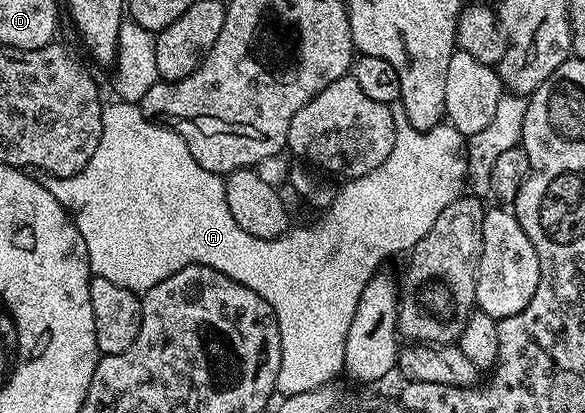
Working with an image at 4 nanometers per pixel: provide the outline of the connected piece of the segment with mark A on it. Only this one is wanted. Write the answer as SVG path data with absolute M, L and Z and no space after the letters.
M396 102L391 105L391 113L395 123L393 151L390 152L389 158L385 158L385 162L381 162L381 166L377 166L377 170L369 170L369 174L365 174L361 178L346 181L342 185L344 188L336 196L334 193L329 207L322 213L324 216L320 224L315 224L312 228L292 227L289 234L280 236L278 240L253 238L253 234L245 234L245 230L241 230L241 226L237 226L237 222L233 222L233 214L229 214L229 202L225 198L225 180L222 175L201 167L193 158L193 154L189 154L189 146L185 146L181 137L171 128L164 128L161 124L146 120L138 104L114 103L108 103L104 107L101 118L101 142L97 142L97 150L93 150L93 158L89 158L87 165L76 176L44 175L42 177L43 184L49 190L49 194L53 194L53 198L57 198L57 202L61 202L63 209L75 221L77 230L81 230L81 238L85 238L92 273L95 276L106 278L117 286L125 286L130 292L142 294L153 286L157 286L157 282L165 282L165 278L177 274L177 270L190 264L200 264L201 266L209 266L213 270L233 278L233 282L253 290L261 299L269 302L269 306L277 318L277 326L281 334L281 370L277 370L275 390L280 397L305 394L305 390L328 387L334 381L331 379L343 372L345 338L349 334L349 325L353 323L353 314L357 314L357 302L361 302L361 290L365 290L365 286L382 269L379 267L382 266L383 260L389 256L397 255L398 252L404 251L403 253L406 253L414 248L417 242L421 242L421 238L425 238L425 234L429 234L429 226L433 226L433 222L437 222L441 210L445 210L445 206L449 206L449 202L453 202L458 196L464 195L465 185L468 183L467 140L465 137L453 125L446 122L439 123L436 128L430 128L428 132L419 132L409 122L403 103Z

